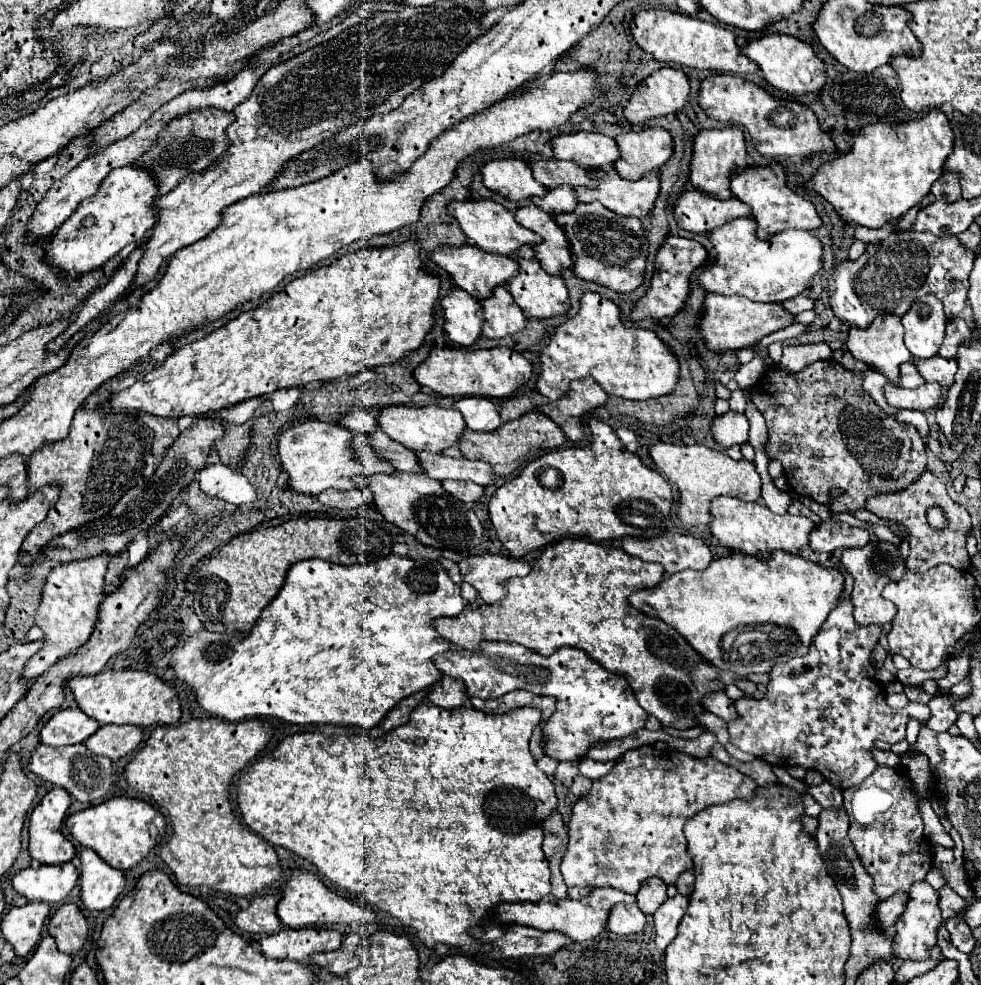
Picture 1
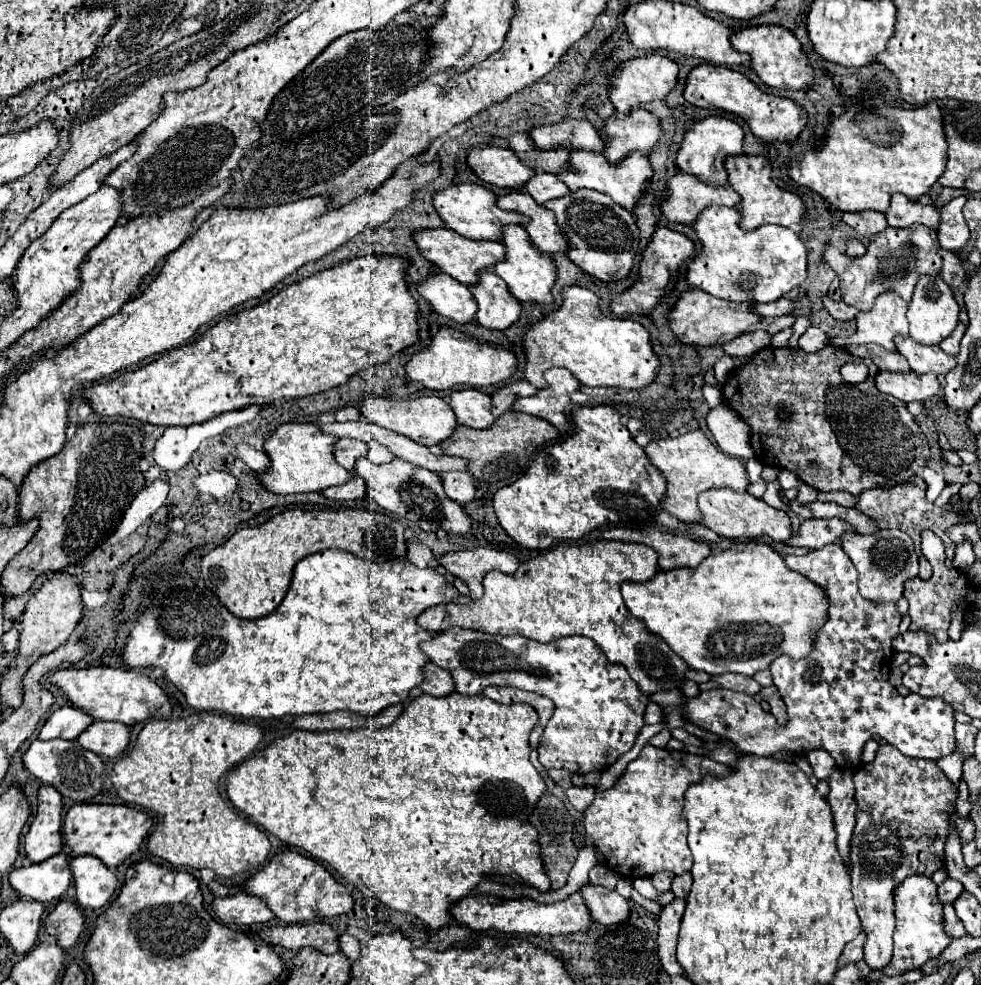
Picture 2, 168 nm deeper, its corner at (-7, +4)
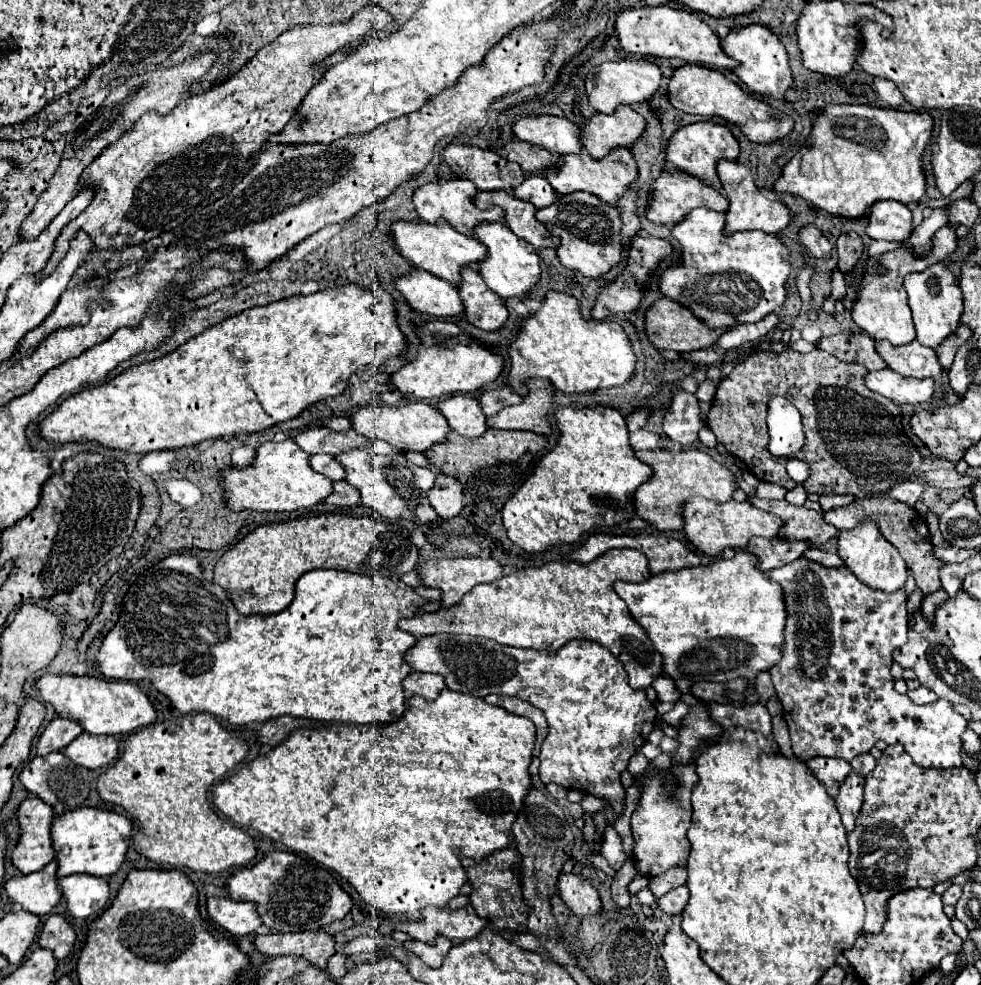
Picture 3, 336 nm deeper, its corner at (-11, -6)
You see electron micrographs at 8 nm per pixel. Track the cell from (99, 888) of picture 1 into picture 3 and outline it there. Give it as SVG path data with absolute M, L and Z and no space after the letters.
M73 874L59 878L59 888L73 918L97 916L109 906L109 882L105 878Z

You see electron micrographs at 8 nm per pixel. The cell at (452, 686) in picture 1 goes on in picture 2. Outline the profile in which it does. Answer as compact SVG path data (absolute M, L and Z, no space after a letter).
M429 662L423 668L423 682L419 684L419 688L429 696L445 696L455 690L455 682L447 670L441 670L439 666Z

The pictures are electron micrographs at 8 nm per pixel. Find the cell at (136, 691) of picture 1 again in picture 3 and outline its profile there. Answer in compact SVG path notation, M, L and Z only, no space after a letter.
M45 674L37 680L41 698L57 710L57 714L71 718L83 726L89 734L131 734L139 728L145 728L157 720L157 710L147 694L127 680L105 680L93 676L53 676Z

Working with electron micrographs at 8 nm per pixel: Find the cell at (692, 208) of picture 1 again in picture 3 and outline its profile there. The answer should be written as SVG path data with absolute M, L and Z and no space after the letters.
M667 166L667 168L663 170L661 178L659 178L651 188L653 188L653 202L649 204L645 216L647 216L647 220L651 220L651 222L655 222L655 224L661 224L661 226L675 226L675 224L679 224L681 220L685 220L685 216L687 216L691 210L701 208L701 206L711 208L711 210L717 210L717 212L723 212L723 214L725 214L727 208L729 208L729 200L727 200L721 192L709 188L705 182L697 180L695 176L689 176L689 174L685 174L685 172L679 172L679 170L673 168L673 166Z

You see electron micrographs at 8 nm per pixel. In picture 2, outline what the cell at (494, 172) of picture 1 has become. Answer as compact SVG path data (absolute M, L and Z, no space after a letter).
M477 148L467 154L469 168L487 184L497 188L523 188L535 170L523 166L509 148Z

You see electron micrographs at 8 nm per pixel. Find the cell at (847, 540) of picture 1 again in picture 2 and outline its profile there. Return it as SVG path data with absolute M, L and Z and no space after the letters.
M829 518L829 520L803 520L799 526L799 532L795 532L787 546L807 546L807 548L821 548L825 544L837 542L841 538L841 534L845 532L853 532L851 526L847 526L845 522L841 522L839 518Z

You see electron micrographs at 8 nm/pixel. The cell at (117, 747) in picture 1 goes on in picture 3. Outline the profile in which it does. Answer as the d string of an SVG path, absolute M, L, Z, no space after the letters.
M83 732L63 750L75 764L87 766L91 770L109 766L119 756L119 744L113 736L95 736L89 732Z

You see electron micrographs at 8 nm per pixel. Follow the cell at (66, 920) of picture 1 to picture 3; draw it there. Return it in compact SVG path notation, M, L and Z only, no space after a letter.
M53 914L53 916L47 918L47 922L45 922L45 926L39 934L39 946L53 950L55 958L63 960L71 952L71 948L75 944L75 938L77 938L75 930L65 920L65 916Z

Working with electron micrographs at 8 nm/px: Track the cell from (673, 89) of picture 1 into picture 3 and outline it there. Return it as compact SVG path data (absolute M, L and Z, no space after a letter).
M621 60L621 62L603 62L597 70L595 70L595 80L587 80L587 94L589 94L589 102L595 110L603 112L603 114L613 114L617 106L625 104L641 104L641 102L649 102L653 98L653 94L659 90L661 84L661 70L645 60Z

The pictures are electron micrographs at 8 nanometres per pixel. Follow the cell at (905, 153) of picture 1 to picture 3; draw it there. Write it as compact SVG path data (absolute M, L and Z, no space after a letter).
M831 104L813 124L807 148L783 168L775 190L805 198L833 216L855 220L867 216L879 200L917 204L925 190L923 154L931 146L933 118L927 112L899 112L863 104Z

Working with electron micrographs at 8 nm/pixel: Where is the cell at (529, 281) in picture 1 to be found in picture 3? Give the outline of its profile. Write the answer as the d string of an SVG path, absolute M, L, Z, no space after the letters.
M503 222L477 226L475 234L477 234L477 240L487 246L487 258L483 262L479 262L479 272L485 280L485 284L493 292L497 292L503 300L529 296L531 290L541 280L541 260L539 260L537 248L533 248L529 242L515 236Z

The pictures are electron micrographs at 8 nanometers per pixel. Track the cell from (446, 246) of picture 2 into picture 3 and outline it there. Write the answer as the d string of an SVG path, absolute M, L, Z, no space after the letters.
M397 222L391 228L393 234L393 242L399 250L399 254L409 260L415 268L427 270L433 276L447 280L455 286L461 284L461 270L469 264L479 264L481 260L485 260L485 246L477 240L477 238L469 238L461 232L457 232L453 226L449 226L447 222L439 222L439 224L427 224L427 222Z

